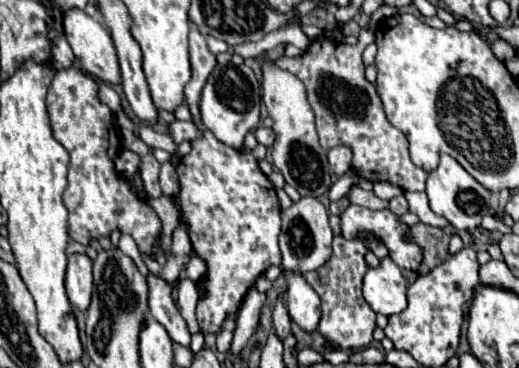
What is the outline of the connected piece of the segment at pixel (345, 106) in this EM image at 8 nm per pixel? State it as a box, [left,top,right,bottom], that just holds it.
[275,31,429,191]

